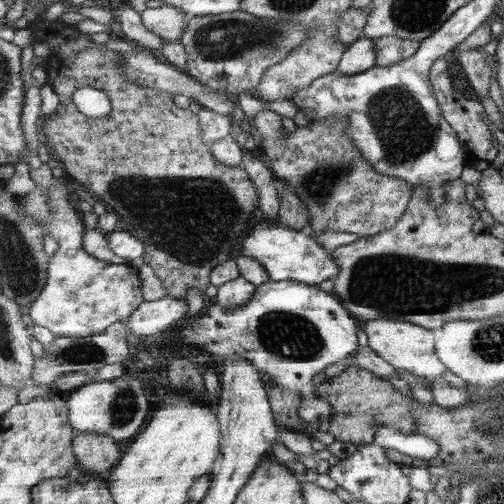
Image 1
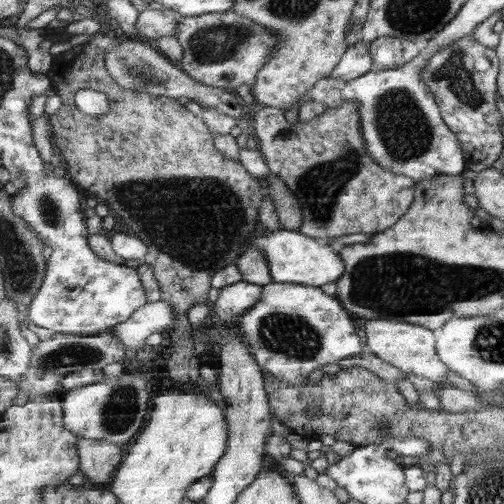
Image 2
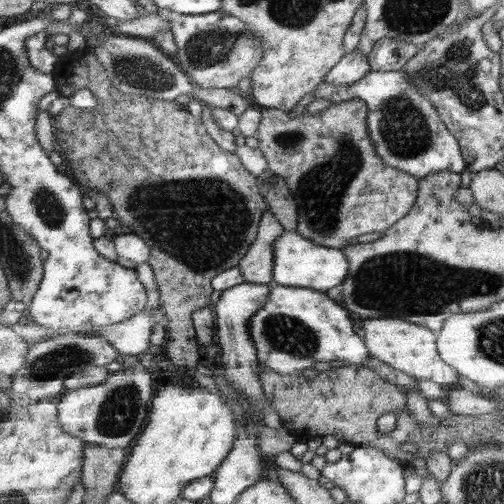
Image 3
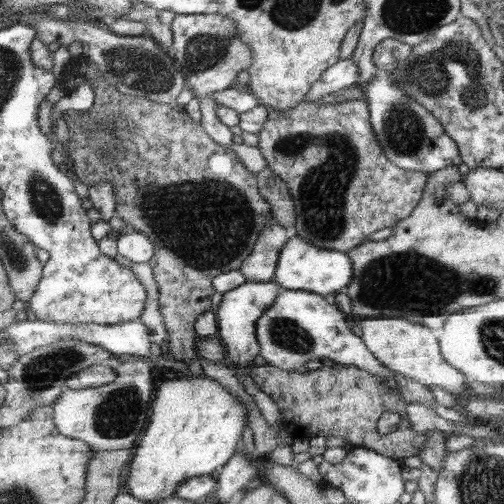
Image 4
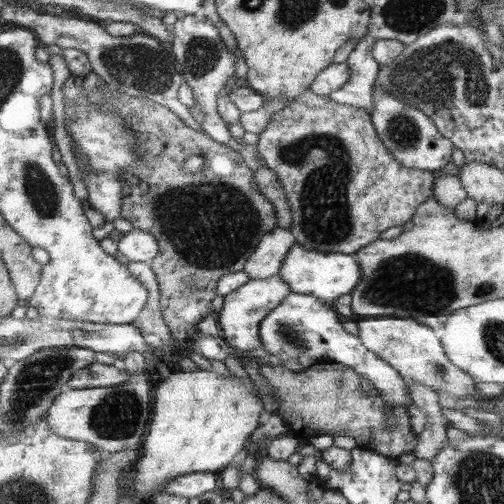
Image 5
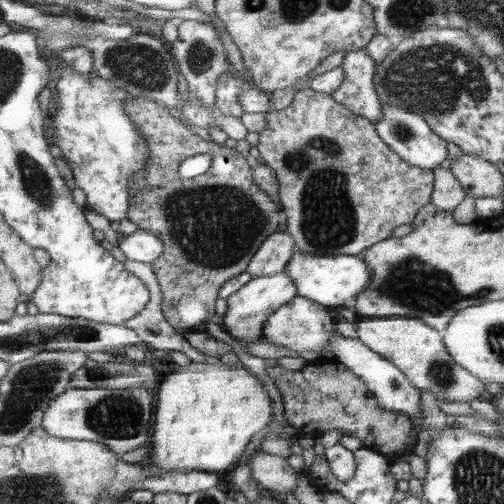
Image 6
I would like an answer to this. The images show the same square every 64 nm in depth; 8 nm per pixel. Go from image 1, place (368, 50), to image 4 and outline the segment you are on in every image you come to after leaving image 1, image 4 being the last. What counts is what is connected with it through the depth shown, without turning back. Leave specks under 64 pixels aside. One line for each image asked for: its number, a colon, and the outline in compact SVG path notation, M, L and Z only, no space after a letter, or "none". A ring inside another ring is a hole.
2: M359 42L347 50L345 58L341 60L341 64L337 66L337 70L333 72L331 78L357 80L371 72L373 72L373 58L371 58L369 46L365 42Z
3: M357 48L353 54L347 54L335 68L333 72L325 78L325 82L335 84L335 86L353 86L359 80L363 80L365 76L369 76L373 72L373 66L369 64L369 58L365 58L361 54L361 50Z
4: M353 58L341 60L341 62L337 62L337 66L329 68L325 72L321 82L313 84L313 88L303 98L303 102L317 102L329 94L355 86L359 80L361 80L361 68L357 66L357 62L353 62Z

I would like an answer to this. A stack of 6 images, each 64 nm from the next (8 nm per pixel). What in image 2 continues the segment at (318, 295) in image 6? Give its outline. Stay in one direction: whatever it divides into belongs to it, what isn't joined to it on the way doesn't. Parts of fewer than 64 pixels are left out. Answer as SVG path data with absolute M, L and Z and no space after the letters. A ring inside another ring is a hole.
M281 228L277 232L271 232L269 236L257 234L257 238L249 244L249 248L261 248L265 252L273 280L279 284L303 284L321 288L329 282L337 284L345 276L345 264L339 256L339 248L323 244L317 238L311 238L303 232Z

